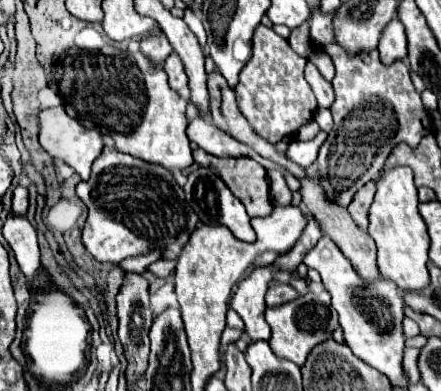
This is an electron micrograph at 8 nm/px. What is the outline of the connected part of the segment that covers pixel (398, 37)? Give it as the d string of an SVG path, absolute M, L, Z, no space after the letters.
M393 18L387 28L383 30L383 36L379 40L379 54L385 66L389 66L395 60L403 60L407 56L407 38L405 38L405 28L403 24Z

